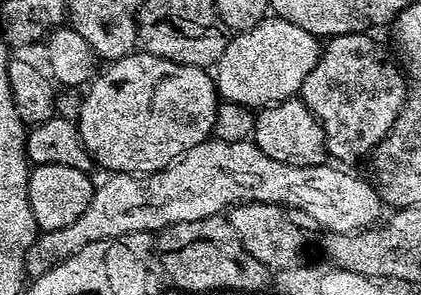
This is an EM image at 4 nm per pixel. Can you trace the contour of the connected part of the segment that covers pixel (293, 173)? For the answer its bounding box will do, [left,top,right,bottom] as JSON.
[25,138,383,278]

